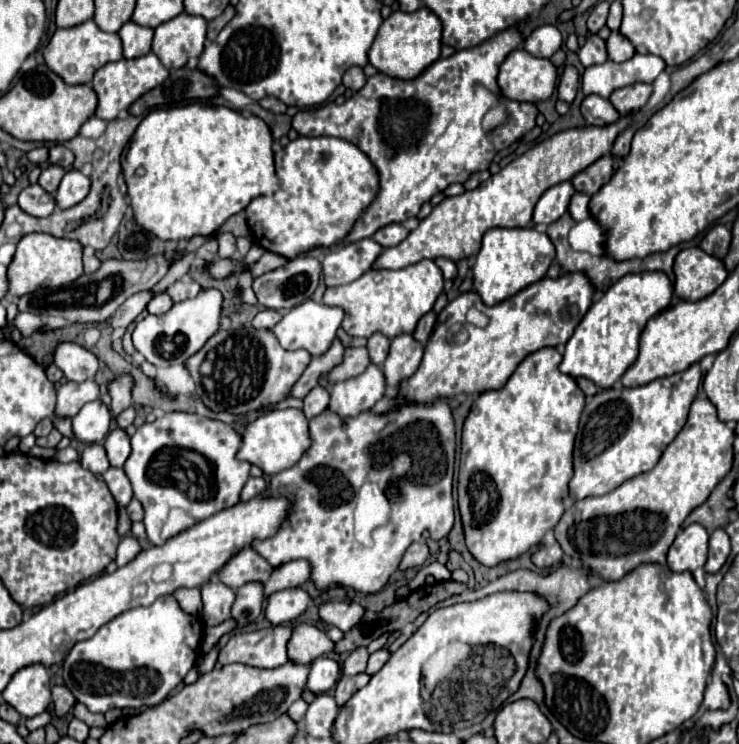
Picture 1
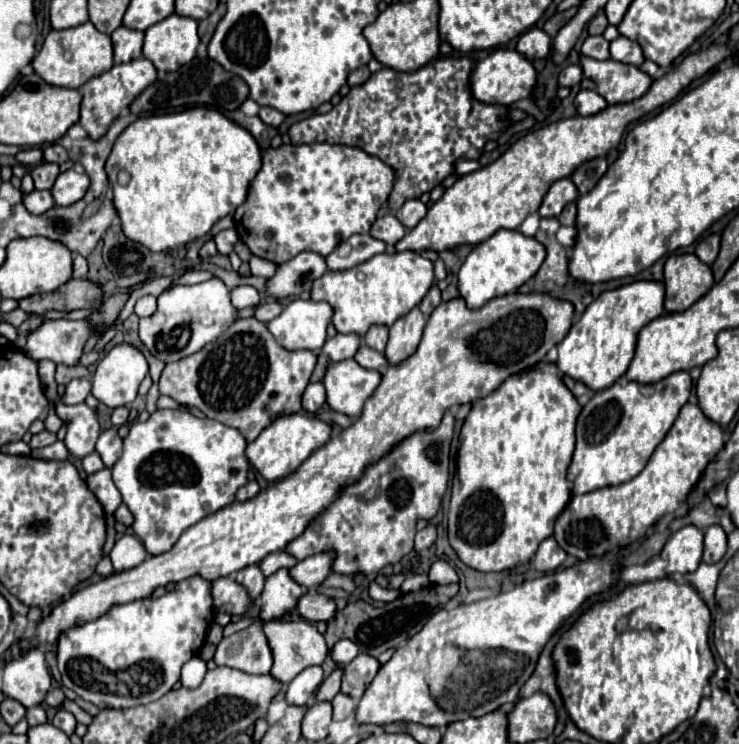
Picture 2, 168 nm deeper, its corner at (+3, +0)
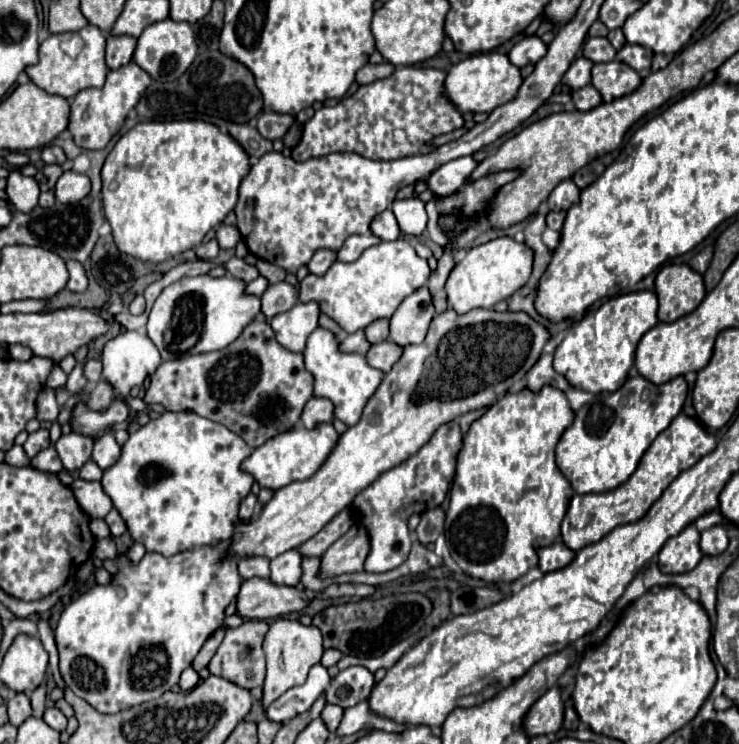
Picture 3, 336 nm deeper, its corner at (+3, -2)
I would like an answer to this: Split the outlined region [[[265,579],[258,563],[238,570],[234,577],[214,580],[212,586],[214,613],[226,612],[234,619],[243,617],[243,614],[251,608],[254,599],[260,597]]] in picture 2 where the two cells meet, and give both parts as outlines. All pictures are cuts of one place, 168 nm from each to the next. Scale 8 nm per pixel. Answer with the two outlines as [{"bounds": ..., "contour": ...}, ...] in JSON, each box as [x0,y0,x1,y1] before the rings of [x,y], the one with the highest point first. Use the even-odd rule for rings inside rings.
[{"bounds":[234,563,266,599],"contour":[[[259,563],[242,568],[242,570],[238,570],[234,575],[234,578],[237,583],[242,584],[242,586],[247,588],[252,599],[260,597],[266,577],[263,575],[263,571],[261,570],[261,567],[259,567]]]},{"bounds":[212,576,254,619],"contour":[[[233,576],[214,580],[212,596],[214,613],[226,612],[234,619],[243,617],[254,602],[247,588]]]}]

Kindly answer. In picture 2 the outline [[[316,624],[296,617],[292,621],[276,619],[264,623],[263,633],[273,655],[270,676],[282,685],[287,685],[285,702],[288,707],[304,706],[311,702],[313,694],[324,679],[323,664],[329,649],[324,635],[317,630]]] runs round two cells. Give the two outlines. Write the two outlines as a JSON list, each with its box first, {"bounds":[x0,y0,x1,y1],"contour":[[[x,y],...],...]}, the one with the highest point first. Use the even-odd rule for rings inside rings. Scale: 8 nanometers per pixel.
[{"bounds":[263,617,329,685],"contour":[[[296,617],[292,621],[276,619],[264,623],[263,633],[267,637],[267,643],[273,655],[273,666],[270,676],[282,685],[288,685],[293,678],[297,677],[305,668],[323,664],[328,656],[329,649],[324,635],[317,630],[316,624],[305,619]]]},{"bounds":[285,665,323,707],"contour":[[[313,665],[305,668],[291,682],[288,682],[287,692],[285,692],[285,702],[288,707],[310,703],[313,694],[323,682],[323,674],[323,668],[320,665]]]}]

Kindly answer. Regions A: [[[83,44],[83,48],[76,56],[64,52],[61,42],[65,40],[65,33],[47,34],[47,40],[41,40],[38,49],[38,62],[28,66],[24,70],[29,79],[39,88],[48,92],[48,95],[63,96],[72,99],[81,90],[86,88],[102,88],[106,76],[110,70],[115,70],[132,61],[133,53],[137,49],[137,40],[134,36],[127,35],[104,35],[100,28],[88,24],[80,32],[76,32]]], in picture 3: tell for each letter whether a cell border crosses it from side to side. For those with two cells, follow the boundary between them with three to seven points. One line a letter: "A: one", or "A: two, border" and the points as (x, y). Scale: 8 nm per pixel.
A: two, border (106, 35), (105, 63), (110, 69)

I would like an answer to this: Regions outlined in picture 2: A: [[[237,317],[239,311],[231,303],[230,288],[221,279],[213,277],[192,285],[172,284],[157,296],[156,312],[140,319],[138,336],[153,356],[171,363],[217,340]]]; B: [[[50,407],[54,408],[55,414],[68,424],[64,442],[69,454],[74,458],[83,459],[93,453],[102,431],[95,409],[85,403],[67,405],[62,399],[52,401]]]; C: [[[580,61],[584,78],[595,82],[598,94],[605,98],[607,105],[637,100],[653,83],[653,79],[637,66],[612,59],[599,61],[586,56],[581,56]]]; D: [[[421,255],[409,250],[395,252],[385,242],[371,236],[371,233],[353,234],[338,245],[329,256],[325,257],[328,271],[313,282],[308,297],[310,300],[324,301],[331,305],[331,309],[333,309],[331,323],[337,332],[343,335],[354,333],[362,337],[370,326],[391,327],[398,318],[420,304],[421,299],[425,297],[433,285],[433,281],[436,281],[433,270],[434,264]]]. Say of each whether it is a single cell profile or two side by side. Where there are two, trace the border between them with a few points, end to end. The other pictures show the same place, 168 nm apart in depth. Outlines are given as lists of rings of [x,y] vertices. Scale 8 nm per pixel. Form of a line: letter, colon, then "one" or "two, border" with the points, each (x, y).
A: one
B: one
C: one
D: two, border (390, 249), (375, 253), (347, 269), (328, 270)

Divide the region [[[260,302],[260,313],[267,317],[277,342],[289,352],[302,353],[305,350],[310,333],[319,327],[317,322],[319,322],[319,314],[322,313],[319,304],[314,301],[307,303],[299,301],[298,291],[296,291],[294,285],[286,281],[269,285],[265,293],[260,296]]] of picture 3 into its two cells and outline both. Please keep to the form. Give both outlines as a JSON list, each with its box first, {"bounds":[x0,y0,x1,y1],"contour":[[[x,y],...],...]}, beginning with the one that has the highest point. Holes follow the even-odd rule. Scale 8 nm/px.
[{"bounds":[260,281,299,321],"contour":[[[286,281],[279,282],[279,284],[272,284],[267,287],[265,293],[260,296],[261,311],[267,317],[267,321],[271,321],[273,317],[282,312],[287,312],[290,308],[295,306],[299,301],[298,291],[294,285]]]},{"bounds":[269,301,319,353],"contour":[[[297,301],[293,308],[282,312],[269,321],[277,342],[293,353],[302,353],[310,333],[319,327],[319,304]]]}]

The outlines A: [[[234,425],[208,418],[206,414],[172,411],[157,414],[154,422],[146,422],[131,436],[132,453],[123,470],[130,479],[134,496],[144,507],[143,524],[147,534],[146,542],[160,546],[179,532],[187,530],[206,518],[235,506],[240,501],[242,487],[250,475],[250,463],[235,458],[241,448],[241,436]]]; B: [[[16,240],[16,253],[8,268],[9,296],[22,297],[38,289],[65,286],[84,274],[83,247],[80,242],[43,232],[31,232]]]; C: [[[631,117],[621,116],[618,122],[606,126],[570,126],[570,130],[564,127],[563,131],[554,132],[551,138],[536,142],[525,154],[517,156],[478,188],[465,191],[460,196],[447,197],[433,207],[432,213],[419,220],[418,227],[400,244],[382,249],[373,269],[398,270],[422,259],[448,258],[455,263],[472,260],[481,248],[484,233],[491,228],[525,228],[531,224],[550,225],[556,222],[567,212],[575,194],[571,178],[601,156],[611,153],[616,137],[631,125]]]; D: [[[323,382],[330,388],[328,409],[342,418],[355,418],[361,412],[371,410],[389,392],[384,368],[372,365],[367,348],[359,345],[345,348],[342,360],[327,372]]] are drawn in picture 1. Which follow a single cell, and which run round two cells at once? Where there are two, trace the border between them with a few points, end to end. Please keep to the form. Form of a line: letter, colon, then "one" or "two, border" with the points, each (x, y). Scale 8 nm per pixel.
A: one
B: one
C: two, border (570, 181), (562, 181), (551, 185), (539, 196), (531, 215), (530, 221), (532, 223)
D: two, border (370, 363), (357, 375), (337, 381), (330, 388)

